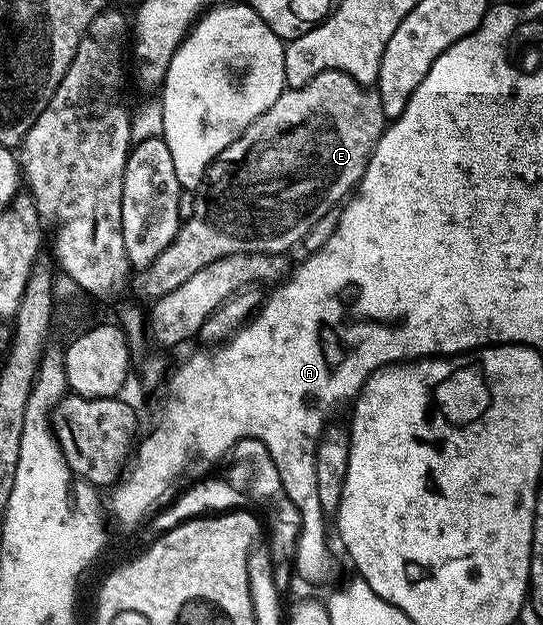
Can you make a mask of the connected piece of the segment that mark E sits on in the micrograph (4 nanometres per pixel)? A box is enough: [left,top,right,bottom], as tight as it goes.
[133,69,387,299]

